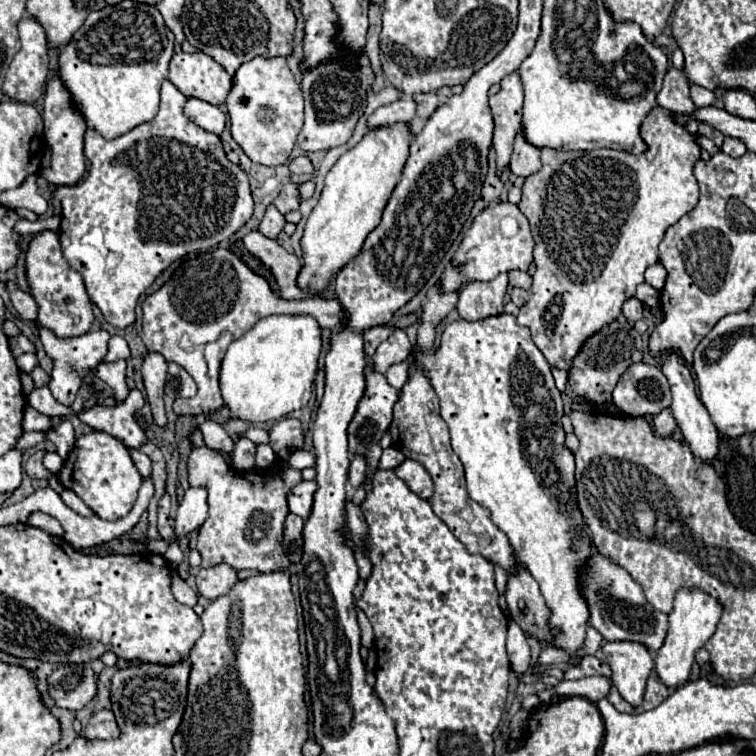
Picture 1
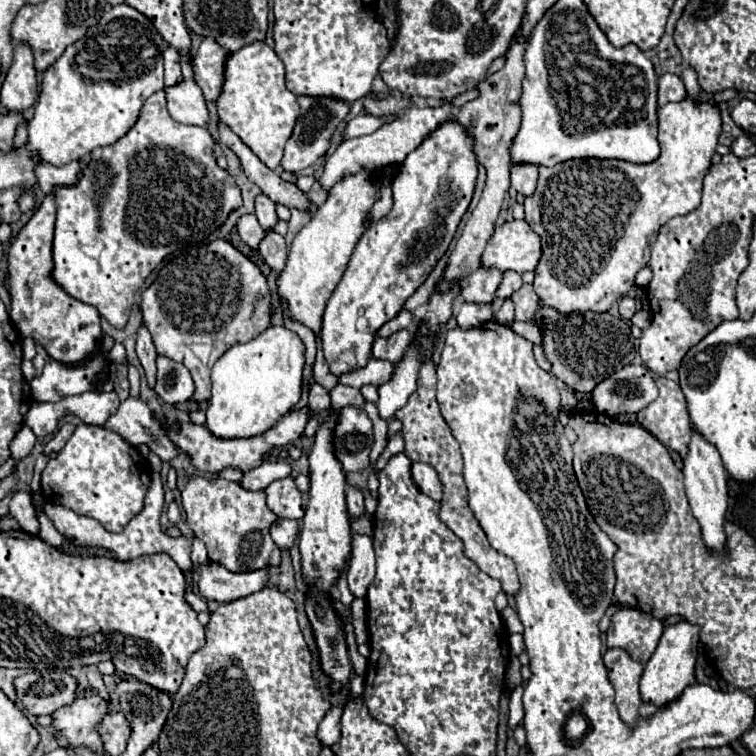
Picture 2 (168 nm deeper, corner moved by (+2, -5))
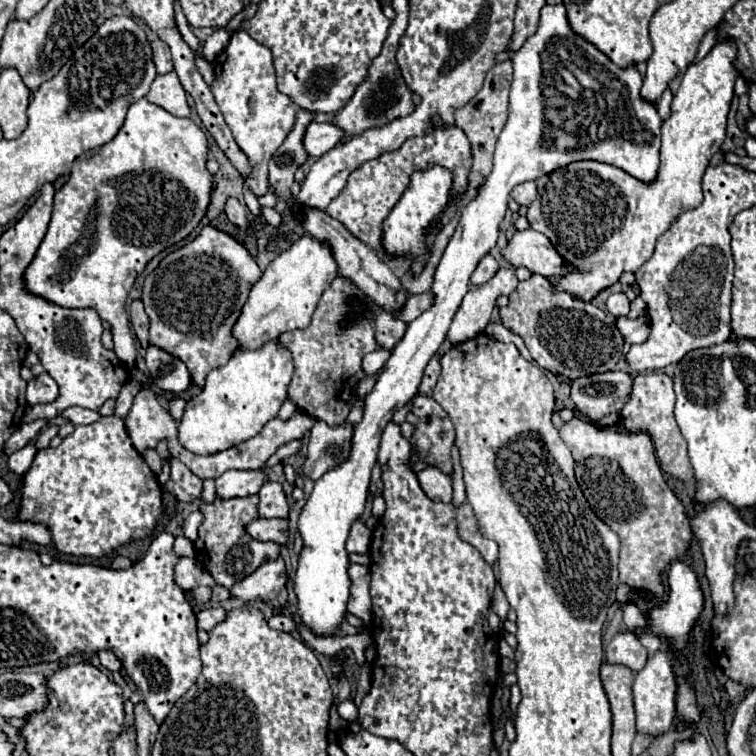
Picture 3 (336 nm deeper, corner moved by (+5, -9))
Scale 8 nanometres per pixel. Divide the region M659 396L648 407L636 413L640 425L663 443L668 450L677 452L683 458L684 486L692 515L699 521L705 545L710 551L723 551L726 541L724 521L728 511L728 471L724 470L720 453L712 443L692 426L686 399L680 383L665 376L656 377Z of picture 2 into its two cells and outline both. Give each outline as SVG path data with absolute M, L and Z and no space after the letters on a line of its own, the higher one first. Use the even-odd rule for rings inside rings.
M665 376L656 377L659 396L636 413L640 425L663 443L668 450L684 458L690 441L691 420L680 383Z
M691 427L688 450L683 458L684 486L686 489L692 515L699 521L705 545L710 551L723 551L726 541L724 521L728 511L728 471L724 470L720 453L712 443L707 442L703 435Z

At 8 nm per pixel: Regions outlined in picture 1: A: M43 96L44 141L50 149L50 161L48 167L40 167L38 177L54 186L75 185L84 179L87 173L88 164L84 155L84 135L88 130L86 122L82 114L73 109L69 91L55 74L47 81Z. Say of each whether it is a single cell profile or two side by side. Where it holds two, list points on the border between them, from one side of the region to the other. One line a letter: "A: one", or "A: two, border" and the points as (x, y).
A: one

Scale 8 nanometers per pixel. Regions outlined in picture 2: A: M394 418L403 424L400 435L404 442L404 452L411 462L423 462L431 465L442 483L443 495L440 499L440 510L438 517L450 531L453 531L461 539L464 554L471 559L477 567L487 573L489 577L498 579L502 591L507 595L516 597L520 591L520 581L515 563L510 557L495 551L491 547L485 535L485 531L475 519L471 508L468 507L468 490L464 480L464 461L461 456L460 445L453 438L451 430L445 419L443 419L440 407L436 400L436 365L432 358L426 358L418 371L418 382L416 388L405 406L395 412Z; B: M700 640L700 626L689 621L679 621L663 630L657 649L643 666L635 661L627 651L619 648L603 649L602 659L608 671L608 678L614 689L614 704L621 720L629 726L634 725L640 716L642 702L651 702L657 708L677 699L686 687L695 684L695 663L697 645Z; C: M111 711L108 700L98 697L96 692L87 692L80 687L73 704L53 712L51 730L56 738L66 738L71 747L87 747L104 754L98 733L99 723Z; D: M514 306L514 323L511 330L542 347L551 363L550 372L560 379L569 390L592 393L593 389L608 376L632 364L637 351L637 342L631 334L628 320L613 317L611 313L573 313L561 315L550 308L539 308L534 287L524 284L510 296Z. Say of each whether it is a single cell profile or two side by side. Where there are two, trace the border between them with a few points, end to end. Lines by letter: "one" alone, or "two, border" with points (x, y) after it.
A: one
B: two, border (644, 666), (638, 683), (640, 699), (642, 701)
C: one
D: two, border (514, 320), (536, 321), (542, 331), (542, 348)

